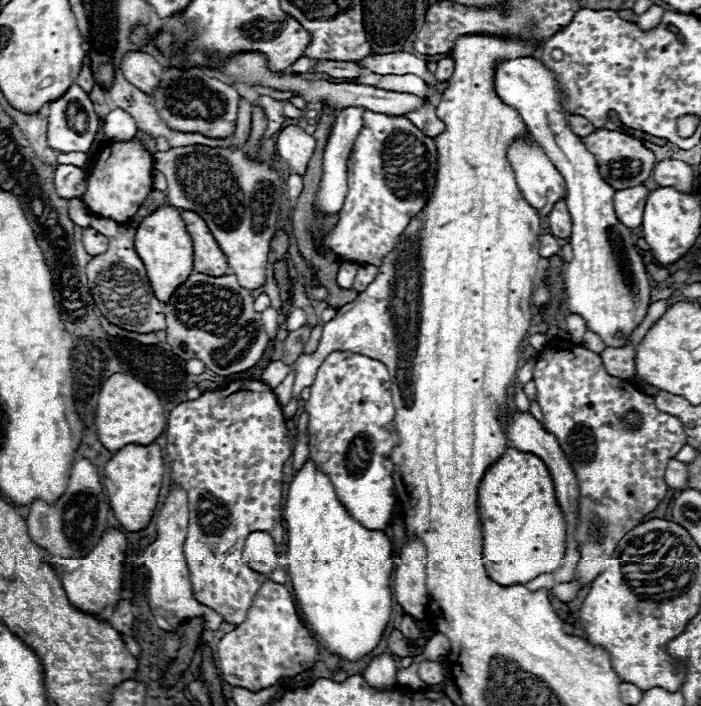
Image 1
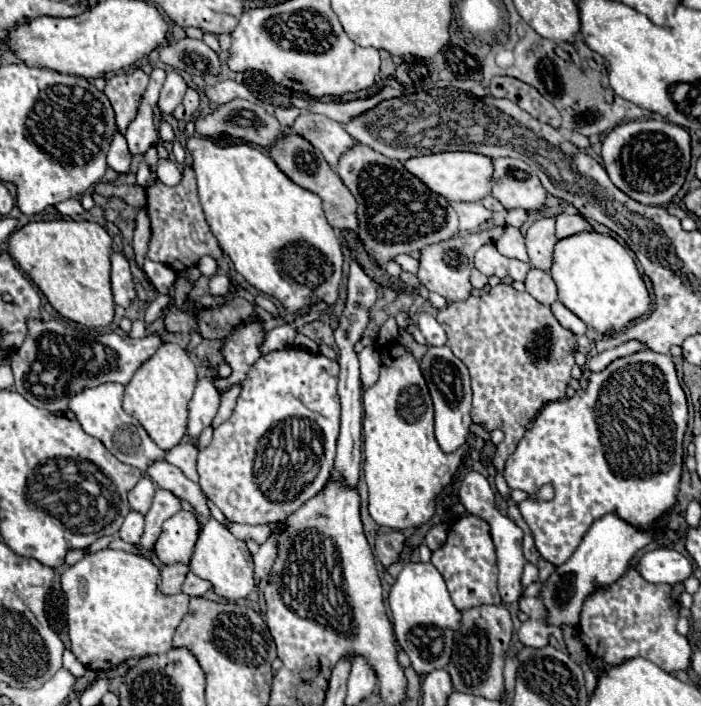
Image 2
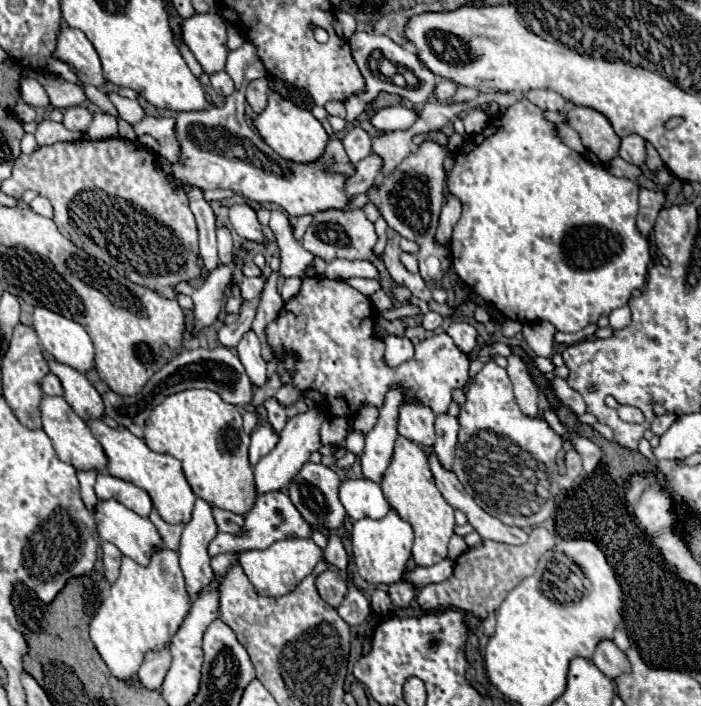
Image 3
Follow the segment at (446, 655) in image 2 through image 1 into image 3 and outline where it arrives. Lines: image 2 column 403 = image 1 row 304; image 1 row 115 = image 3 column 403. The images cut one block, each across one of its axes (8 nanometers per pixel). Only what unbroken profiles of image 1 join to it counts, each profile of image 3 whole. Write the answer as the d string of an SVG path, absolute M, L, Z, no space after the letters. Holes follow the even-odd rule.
M390 510L380 520L356 520L352 528L352 550L358 574L370 584L398 582L402 578L406 560L410 558L412 542L414 542L412 526L404 522L394 510Z

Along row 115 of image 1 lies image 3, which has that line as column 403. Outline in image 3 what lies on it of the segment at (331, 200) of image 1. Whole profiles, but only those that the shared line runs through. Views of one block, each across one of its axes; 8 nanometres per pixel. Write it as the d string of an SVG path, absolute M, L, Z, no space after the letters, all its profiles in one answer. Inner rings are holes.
M388 336L384 340L386 352L384 352L384 362L390 368L396 368L410 360L414 356L414 344L408 338L398 338L398 336Z

